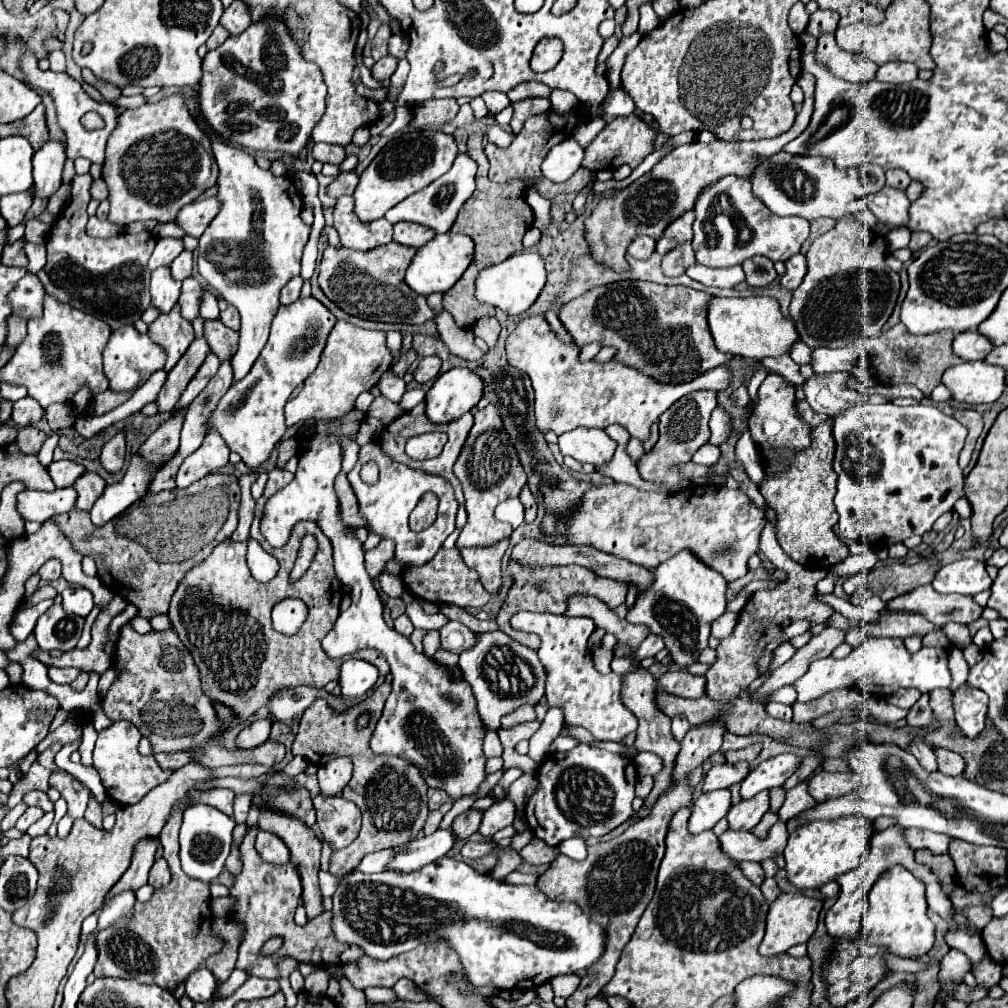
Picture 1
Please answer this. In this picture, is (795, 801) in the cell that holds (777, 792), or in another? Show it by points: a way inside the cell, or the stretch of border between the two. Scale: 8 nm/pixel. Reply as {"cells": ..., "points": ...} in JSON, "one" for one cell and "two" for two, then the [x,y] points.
{"cells":"two","points":[[777,815],[778,811],[780,810],[780,807],[782,807],[784,801],[786,800],[787,792]]}

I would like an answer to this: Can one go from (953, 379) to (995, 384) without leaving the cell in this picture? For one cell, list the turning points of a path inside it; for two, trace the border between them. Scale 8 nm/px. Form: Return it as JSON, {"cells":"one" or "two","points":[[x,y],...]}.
{"cells":"one","points":[[974,385]]}

